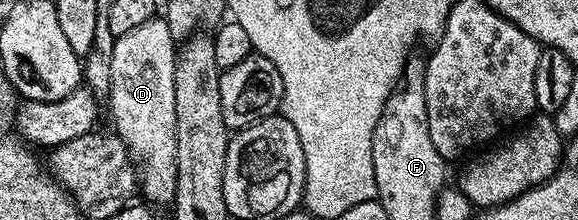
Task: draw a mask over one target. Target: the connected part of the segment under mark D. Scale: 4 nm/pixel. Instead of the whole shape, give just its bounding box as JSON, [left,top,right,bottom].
[107,16,178,204]

